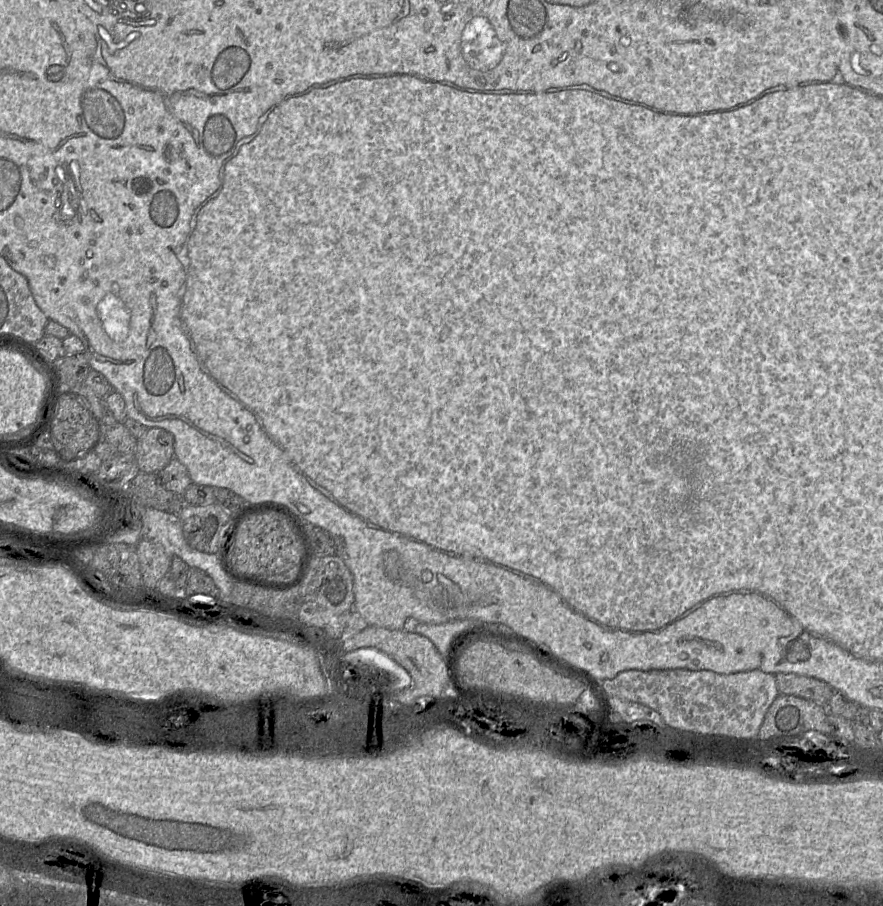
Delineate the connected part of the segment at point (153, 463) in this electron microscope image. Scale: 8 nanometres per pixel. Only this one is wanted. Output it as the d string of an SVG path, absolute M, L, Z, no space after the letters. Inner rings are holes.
M149 428L137 439L135 461L140 472L160 473L174 457L174 436L162 428Z

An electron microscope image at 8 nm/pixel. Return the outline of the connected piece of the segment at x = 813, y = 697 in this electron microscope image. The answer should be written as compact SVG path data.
M794 673L775 674L780 694L793 695L827 707L834 689L826 682Z

